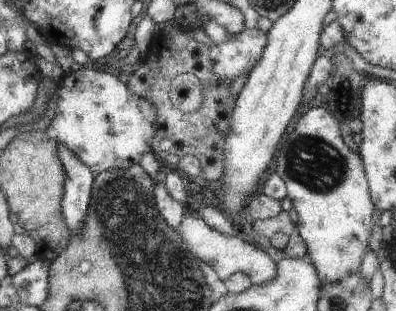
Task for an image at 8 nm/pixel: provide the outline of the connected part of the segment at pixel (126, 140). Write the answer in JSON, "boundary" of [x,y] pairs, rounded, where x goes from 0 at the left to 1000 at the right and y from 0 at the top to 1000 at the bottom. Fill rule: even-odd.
{"boundary":[[[222,209],[197,228],[162,235],[146,270],[144,360],[129,402],[129,424],[144,453],[169,469],[240,566],[351,527],[361,498],[381,486],[391,441],[394,344],[371,315],[336,299],[295,244],[268,225],[253,232]]]}

